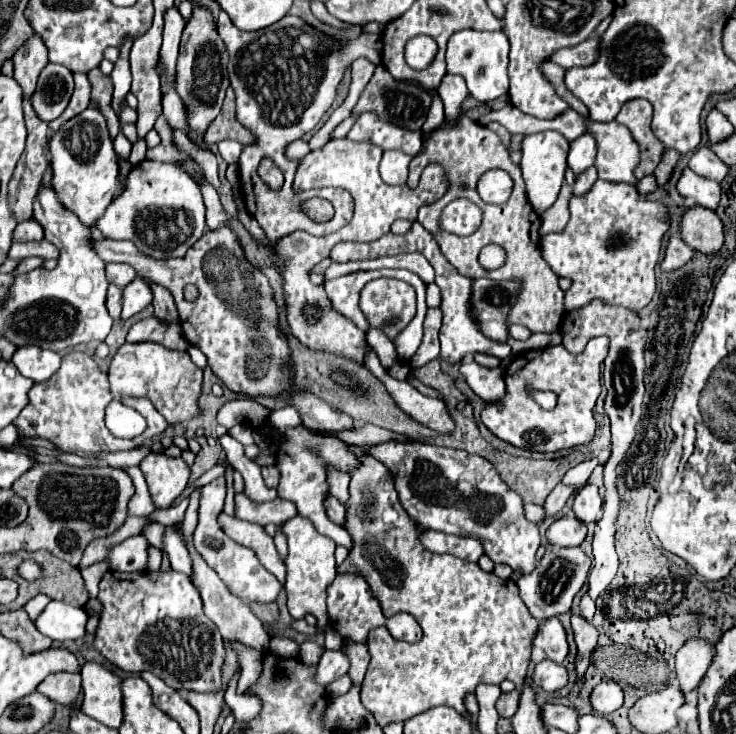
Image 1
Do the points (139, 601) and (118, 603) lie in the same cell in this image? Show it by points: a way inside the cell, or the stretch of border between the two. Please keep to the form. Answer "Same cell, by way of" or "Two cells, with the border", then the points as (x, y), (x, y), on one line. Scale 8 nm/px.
Same cell, by way of (128, 602)

